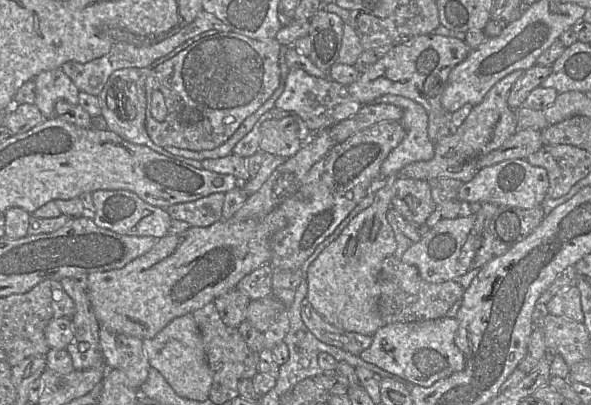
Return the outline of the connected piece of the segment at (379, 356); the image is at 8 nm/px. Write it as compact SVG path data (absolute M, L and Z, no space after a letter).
M456 317L386 324L373 334L370 347L359 357L409 383L430 387L465 368L465 356L454 342L458 326Z

